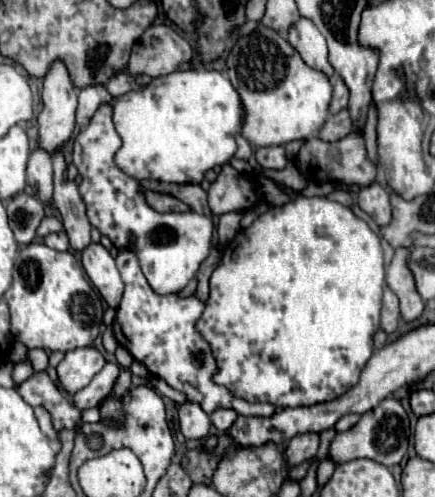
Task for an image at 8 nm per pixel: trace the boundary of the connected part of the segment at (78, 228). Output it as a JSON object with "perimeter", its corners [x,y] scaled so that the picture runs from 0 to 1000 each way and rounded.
{"perimeter":[[[126,306],[117,314],[122,342],[126,342],[126,414],[140,427],[145,459],[159,479],[159,495],[177,507],[191,507],[209,491],[209,451],[195,431],[195,410],[177,386],[172,366],[149,362],[149,318],[145,306]]]}

